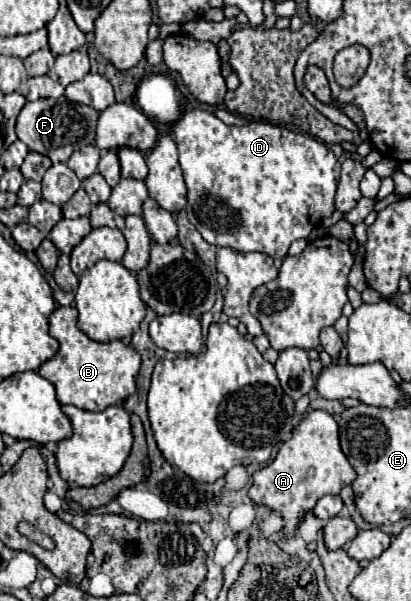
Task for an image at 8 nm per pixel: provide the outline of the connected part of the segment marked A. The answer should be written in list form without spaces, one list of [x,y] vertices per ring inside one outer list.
[[[313,410],[295,426],[291,440],[287,440],[275,460],[253,474],[253,486],[249,496],[275,512],[283,514],[283,534],[291,536],[297,528],[297,518],[313,510],[319,498],[325,494],[339,494],[343,486],[351,484],[355,478],[353,468],[349,466],[345,454],[339,446],[339,426],[333,416],[325,410]]]

